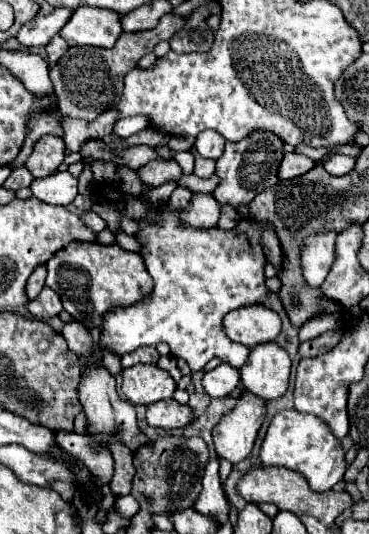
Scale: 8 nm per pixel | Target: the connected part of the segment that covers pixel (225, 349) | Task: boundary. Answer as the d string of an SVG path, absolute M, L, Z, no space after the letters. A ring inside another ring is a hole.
M141 195L141 201L147 205L149 213L139 221L141 233L137 239L143 243L141 255L155 283L153 295L135 307L109 311L101 331L101 345L117 355L125 355L141 345L165 341L171 347L171 355L185 359L191 371L203 371L213 357L239 369L247 361L249 349L231 343L221 321L231 309L261 303L267 295L263 275L265 255L259 239L261 229L273 227L253 219L241 219L231 231L219 227L195 229L183 225L179 213L171 213L167 205L151 207L145 195Z

